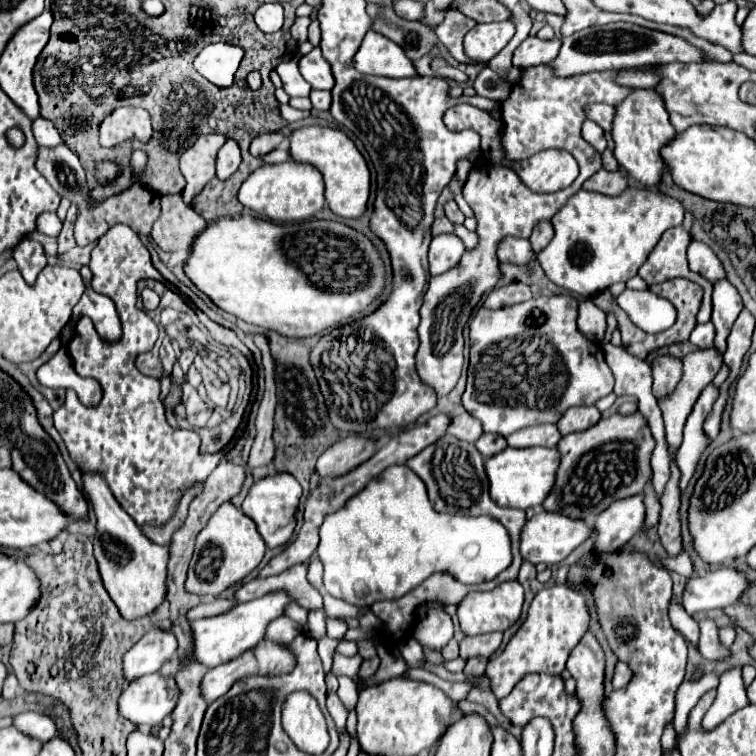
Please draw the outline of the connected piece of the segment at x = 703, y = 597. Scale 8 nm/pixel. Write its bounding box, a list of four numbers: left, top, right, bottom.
[682,569,748,615]

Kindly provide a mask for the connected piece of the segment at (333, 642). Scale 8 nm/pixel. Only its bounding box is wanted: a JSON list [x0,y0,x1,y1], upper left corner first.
[318,637,338,673]

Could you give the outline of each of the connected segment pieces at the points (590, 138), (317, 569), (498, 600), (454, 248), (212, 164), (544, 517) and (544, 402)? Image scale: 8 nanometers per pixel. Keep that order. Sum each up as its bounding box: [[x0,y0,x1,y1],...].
[[582,121,606,153],[308,561,322,591],[458,581,524,637],[428,233,464,275],[180,133,226,205],[520,509,592,565],[462,295,614,433]]

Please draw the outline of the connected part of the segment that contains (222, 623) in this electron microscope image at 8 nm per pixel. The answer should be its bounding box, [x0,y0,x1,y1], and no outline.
[160,591,292,677]

